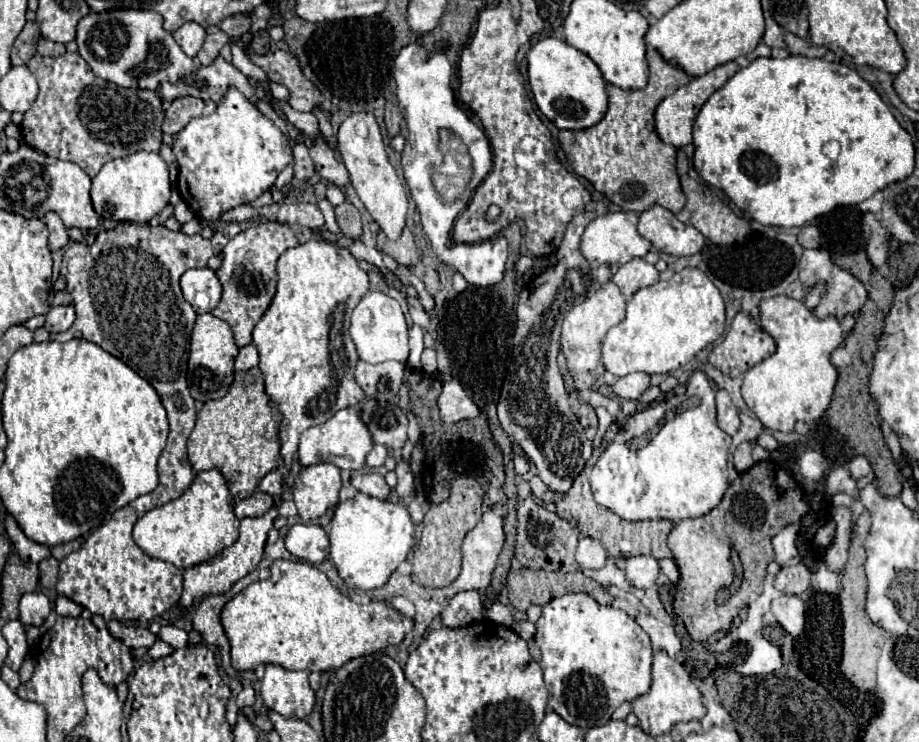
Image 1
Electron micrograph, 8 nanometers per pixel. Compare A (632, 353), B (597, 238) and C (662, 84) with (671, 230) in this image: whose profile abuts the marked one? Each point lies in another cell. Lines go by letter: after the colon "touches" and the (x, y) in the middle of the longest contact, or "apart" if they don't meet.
A: touches (678, 257)
B: touches (639, 232)
C: touches (662, 206)

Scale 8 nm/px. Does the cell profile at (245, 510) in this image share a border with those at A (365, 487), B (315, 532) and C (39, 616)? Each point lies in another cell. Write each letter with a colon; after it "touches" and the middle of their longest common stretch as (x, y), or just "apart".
A: apart
B: apart
C: apart

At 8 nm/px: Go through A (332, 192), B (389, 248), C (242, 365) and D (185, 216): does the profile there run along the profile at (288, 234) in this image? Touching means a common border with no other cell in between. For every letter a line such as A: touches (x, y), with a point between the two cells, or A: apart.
A: apart
B: apart
C: touches (246, 345)
D: apart

